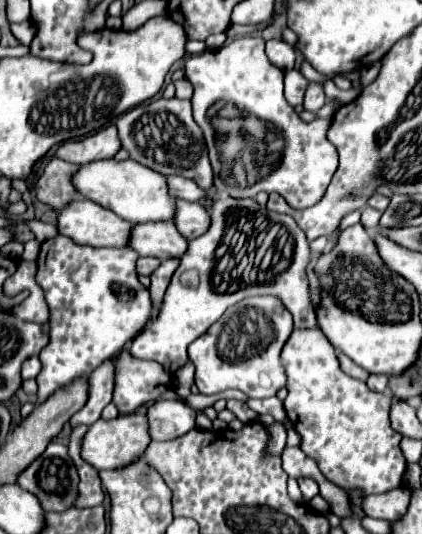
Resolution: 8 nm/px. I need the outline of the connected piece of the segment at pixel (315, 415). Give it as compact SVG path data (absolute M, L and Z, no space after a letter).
M319 329L293 331L283 347L283 363L287 369L287 389L285 411L289 411L289 421L301 435L301 449L307 457L315 459L327 481L339 485L341 489L363 489L365 495L389 491L401 485L401 475L405 471L405 457L399 449L401 435L389 423L391 395L377 393L367 387L367 383L345 375L339 369L335 347L325 339Z

